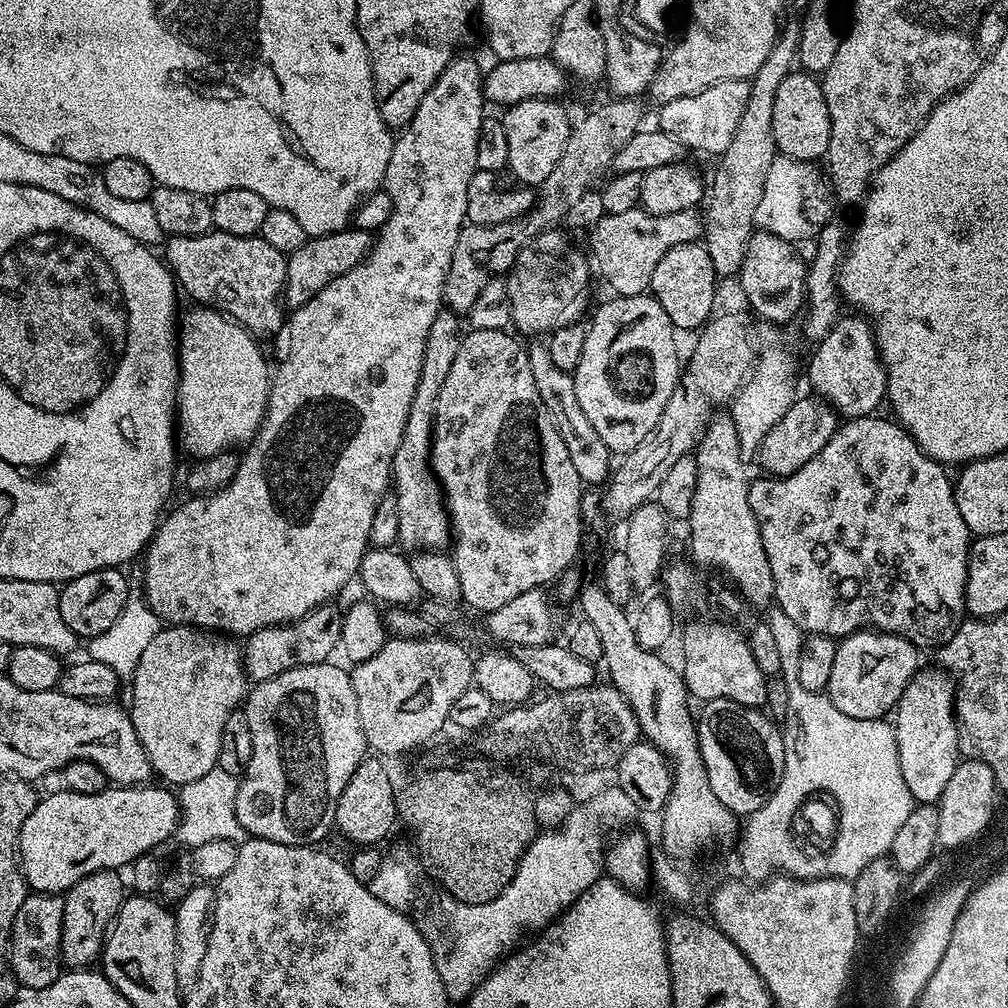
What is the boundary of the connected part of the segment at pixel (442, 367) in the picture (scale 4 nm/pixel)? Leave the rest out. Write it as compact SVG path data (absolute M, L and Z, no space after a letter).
M441 310L434 322L430 322L430 334L426 334L426 350L422 354L422 374L418 374L418 388L414 390L414 402L410 402L410 414L406 418L406 430L402 430L402 442L398 442L398 454L392 459L391 483L398 502L398 544L404 550L447 549L454 532L446 497L432 473L430 457L436 399L458 354L462 339L460 320L457 313Z

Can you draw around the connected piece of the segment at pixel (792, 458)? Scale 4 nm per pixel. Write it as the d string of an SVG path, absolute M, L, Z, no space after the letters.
M811 399L793 400L792 405L784 409L782 419L771 428L766 438L762 438L758 459L761 466L768 471L765 473L769 477L789 476L802 466L806 466L806 462L810 462L810 458L814 458L814 454L818 454L818 450L822 450L822 446L826 446L826 442L830 442L830 438L836 432L838 427L836 409L827 400Z

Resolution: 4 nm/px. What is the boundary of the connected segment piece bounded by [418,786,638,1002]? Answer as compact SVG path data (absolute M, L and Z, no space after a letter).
M619 786L611 787L585 804L577 803L562 823L536 835L525 848L516 873L493 900L463 904L444 894L421 914L418 927L430 946L449 1001L467 1000L489 972L525 939L527 932L536 934L547 928L595 880L601 879L610 837L627 829L638 816L638 809L624 791Z

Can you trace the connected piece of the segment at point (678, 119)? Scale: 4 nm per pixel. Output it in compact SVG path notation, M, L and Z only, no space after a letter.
M747 80L718 82L686 98L674 98L674 102L659 109L659 131L670 133L685 149L692 151L693 148L696 152L709 152L712 158L719 157L726 146L730 146L730 138L734 138L734 130L738 130L738 122L742 122L742 110L746 110L749 98L750 83Z

